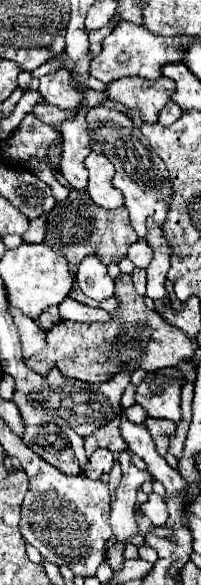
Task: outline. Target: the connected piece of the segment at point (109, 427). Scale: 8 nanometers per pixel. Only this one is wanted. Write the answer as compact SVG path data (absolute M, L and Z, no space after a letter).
M115 417L113 421L103 425L95 433L91 433L91 437L85 437L85 453L87 455L91 455L97 448L105 448L112 453L128 448L119 433L119 417Z

